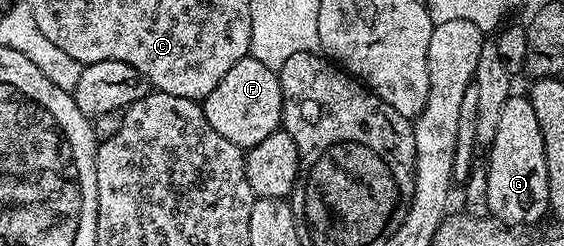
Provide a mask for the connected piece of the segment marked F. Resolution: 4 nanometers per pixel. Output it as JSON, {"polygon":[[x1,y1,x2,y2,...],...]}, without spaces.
{"polygon":[[252,54,244,56,242,60,235,62,235,66,231,66,231,70,227,70,223,82,219,82,219,86,215,86,215,90,211,90,209,97,203,101,203,107,207,122,211,122,213,129,223,134,227,142,235,142,235,146,243,150,251,149,259,142,263,142,263,138,281,128,283,90,280,75,274,69,263,66,263,62,256,60]]}

